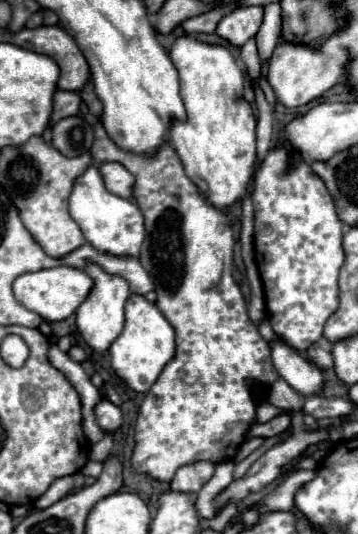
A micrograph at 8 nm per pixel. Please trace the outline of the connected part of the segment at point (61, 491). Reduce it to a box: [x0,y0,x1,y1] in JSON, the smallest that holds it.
[35,475,73,509]

